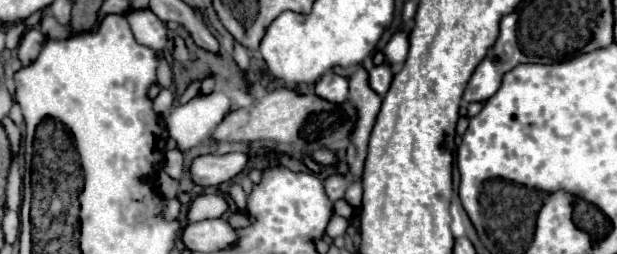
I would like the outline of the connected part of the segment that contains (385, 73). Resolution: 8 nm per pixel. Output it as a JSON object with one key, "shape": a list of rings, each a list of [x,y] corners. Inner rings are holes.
{"shape":[[[380,64],[380,66],[374,66],[370,72],[368,72],[368,84],[372,86],[372,90],[380,96],[386,94],[386,90],[390,88],[390,82],[392,82],[392,70],[388,64]]]}

